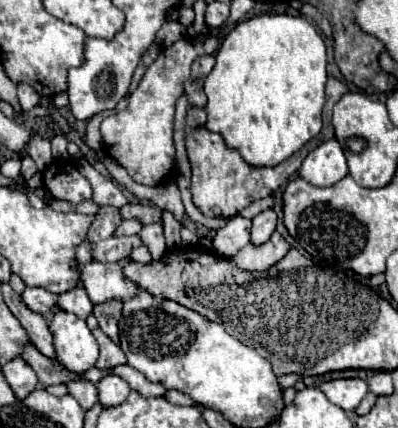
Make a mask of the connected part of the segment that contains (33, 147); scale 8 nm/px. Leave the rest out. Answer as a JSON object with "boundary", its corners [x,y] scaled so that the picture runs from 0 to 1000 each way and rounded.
{"boundary":[[[85,318],[85,327],[75,327],[75,336],[65,336],[65,364],[75,364],[95,397],[111,397],[126,379],[131,379],[131,360],[126,360],[126,322],[116,318]]]}

